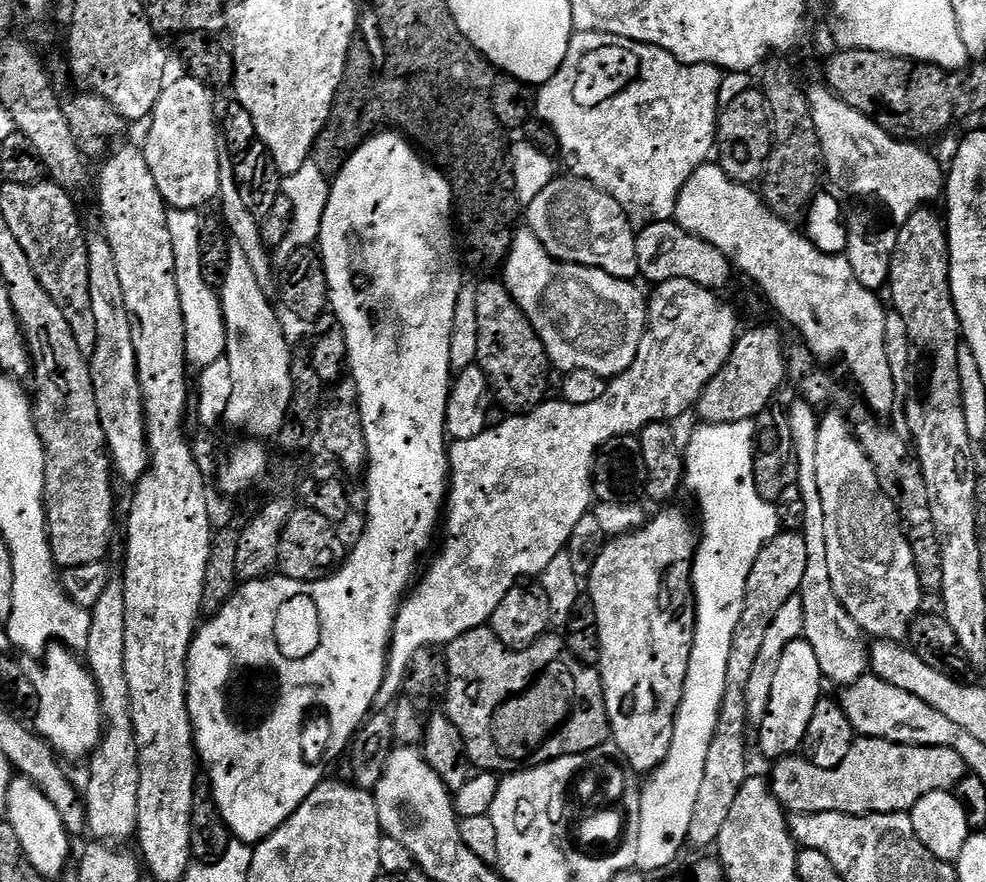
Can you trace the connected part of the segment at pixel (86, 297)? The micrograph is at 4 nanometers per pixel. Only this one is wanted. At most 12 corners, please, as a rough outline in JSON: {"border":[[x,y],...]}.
{"border":[[17,185],[3,208],[89,359],[98,340],[89,254],[71,195]]}

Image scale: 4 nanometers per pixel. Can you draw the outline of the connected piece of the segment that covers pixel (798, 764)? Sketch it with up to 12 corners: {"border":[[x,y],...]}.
{"border":[[860,738],[773,765],[791,811],[908,812],[966,775],[952,748]]}

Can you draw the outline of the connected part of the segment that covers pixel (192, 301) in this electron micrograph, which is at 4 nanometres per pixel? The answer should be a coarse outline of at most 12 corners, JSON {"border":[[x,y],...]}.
{"border":[[171,209],[168,226],[184,320],[185,359],[227,351],[219,293],[204,275],[202,219]]}

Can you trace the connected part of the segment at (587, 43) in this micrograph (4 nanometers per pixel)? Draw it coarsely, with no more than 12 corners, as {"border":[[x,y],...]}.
{"border":[[575,31],[534,114],[575,175],[667,223],[721,69]]}

